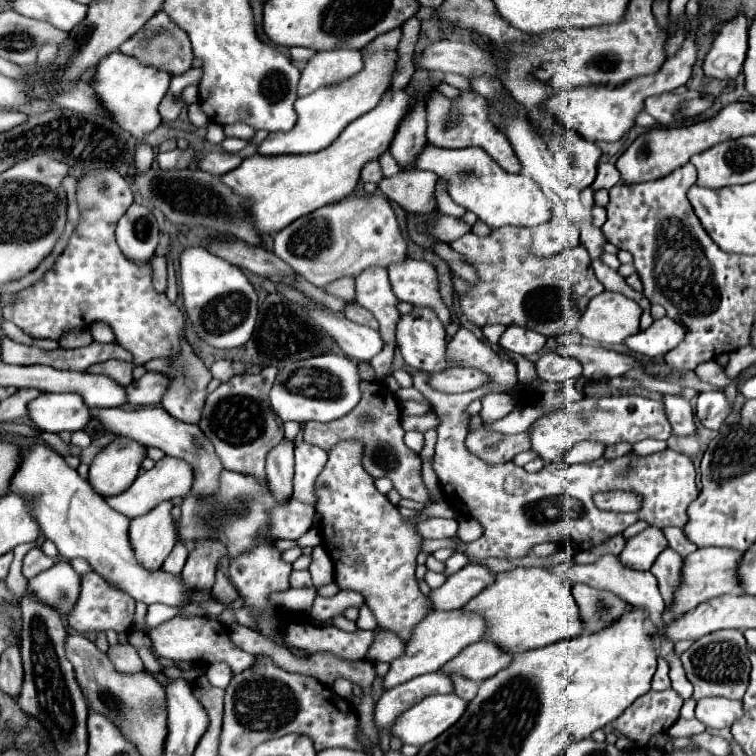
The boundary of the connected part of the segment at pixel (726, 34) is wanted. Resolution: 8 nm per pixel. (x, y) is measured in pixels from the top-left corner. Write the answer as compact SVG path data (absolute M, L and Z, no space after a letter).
M743 16L733 20L715 20L721 24L719 34L713 40L713 46L705 58L703 70L709 78L735 80L743 68L747 54L747 26L749 22Z

